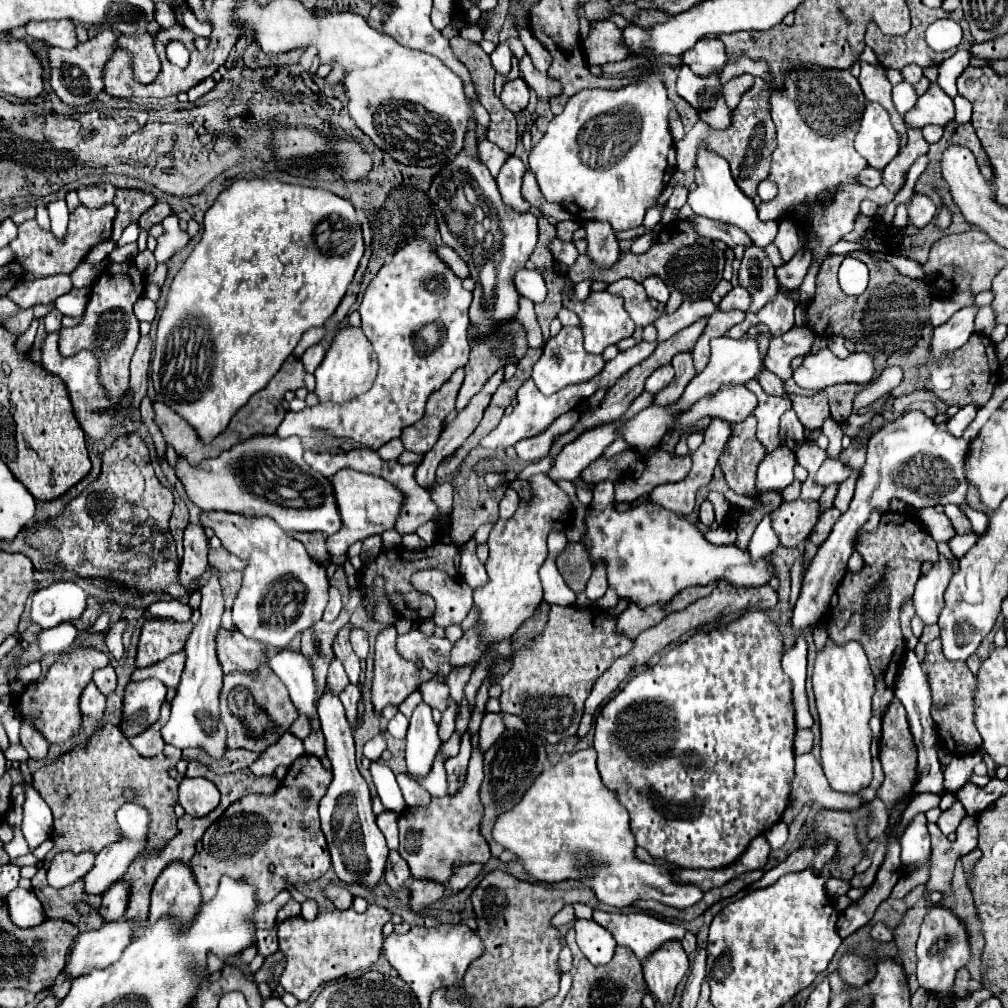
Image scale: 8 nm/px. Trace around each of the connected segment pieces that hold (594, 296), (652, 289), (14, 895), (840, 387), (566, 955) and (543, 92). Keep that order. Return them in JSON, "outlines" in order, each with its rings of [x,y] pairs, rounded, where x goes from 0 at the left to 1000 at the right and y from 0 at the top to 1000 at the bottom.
{"outlines":[[[[559,286],[559,306],[570,310],[576,317],[576,327],[580,333],[580,347],[586,351],[596,351],[602,343],[612,341],[614,337],[622,335],[628,331],[630,321],[624,315],[624,312],[618,306],[618,298],[616,294],[608,294],[604,290],[586,290],[580,298],[574,298],[570,294],[568,286]]],[[[652,274],[642,276],[642,278],[638,280],[638,284],[640,284],[640,288],[642,288],[642,294],[648,296],[648,298],[652,298],[654,302],[660,302],[660,300],[664,298],[664,286],[660,284],[660,280],[658,280],[656,276],[652,276]]],[[[15,881],[7,889],[7,899],[9,899],[11,913],[21,921],[39,919],[45,913],[45,903],[37,893],[37,889],[33,887],[33,883]]],[[[830,381],[830,383],[822,383],[818,387],[820,395],[822,395],[822,403],[824,403],[824,415],[832,421],[840,419],[840,415],[846,411],[846,405],[844,405],[844,399],[846,399],[846,393],[854,387],[856,383],[852,381]]],[[[559,938],[557,946],[555,946],[555,954],[553,954],[553,962],[555,966],[561,966],[566,962],[566,942],[563,938]]],[[[521,56],[519,60],[515,60],[515,67],[517,67],[517,73],[519,73],[519,79],[523,81],[525,87],[531,89],[533,97],[537,101],[545,101],[547,97],[555,95],[559,91],[557,87],[557,81],[545,77],[545,73],[537,73],[531,69],[531,65],[527,63],[525,56]]]]}

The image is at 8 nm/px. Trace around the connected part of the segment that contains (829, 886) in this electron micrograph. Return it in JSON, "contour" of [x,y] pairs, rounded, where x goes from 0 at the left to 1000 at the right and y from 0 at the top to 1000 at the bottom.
{"contour":[[[825,870],[820,873],[818,878],[820,888],[823,890],[839,888],[843,881],[844,879],[842,874]]]}

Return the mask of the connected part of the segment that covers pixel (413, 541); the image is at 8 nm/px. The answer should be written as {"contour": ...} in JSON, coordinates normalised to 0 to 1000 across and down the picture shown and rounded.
{"contour":[[[402,530],[400,532],[400,542],[404,546],[420,546],[420,544],[424,544],[424,540],[414,530]]]}

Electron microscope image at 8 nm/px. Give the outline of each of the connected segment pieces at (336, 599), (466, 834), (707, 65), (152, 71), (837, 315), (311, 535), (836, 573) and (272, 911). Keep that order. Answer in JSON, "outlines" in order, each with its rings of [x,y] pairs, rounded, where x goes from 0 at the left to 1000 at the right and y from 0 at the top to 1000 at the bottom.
{"outlines":[[[[326,583],[326,599],[322,603],[322,609],[320,609],[320,615],[322,617],[330,617],[338,607],[338,589],[334,583]]],[[[471,742],[469,748],[467,748],[467,754],[465,754],[461,782],[453,790],[449,790],[449,792],[445,792],[445,790],[430,792],[430,796],[424,802],[404,804],[402,808],[396,810],[396,847],[404,853],[410,871],[426,871],[426,873],[443,877],[445,869],[447,869],[447,857],[451,853],[455,853],[455,855],[483,855],[487,851],[483,833],[479,831],[479,827],[475,823],[477,812],[479,812],[479,802],[477,802],[477,796],[475,796],[477,776],[479,776],[479,750]]],[[[695,38],[688,50],[676,56],[676,63],[684,65],[691,75],[703,71],[715,71],[721,62],[719,46],[713,38]]],[[[136,32],[132,36],[118,36],[116,48],[124,48],[132,52],[132,69],[136,81],[152,81],[160,69],[160,62],[156,60],[156,52],[152,48],[152,36],[148,32]]],[[[844,252],[850,254],[852,258],[860,260],[862,270],[868,270],[872,274],[864,276],[860,288],[856,290],[856,294],[850,296],[836,296],[836,290],[830,282],[830,270],[822,270],[822,258],[816,260],[814,270],[811,272],[811,290],[807,300],[801,302],[801,325],[805,325],[809,331],[814,333],[836,333],[836,335],[844,335],[848,339],[848,349],[860,349],[866,359],[868,359],[868,367],[890,361],[896,367],[896,379],[888,385],[888,393],[898,393],[906,387],[926,387],[934,397],[938,397],[941,403],[957,403],[957,401],[969,401],[975,403],[979,401],[979,397],[985,391],[987,381],[991,379],[993,373],[993,361],[987,353],[987,341],[983,335],[979,333],[971,333],[965,331],[959,337],[959,343],[955,343],[953,347],[941,349],[938,355],[934,357],[926,357],[922,343],[924,343],[924,333],[926,333],[926,323],[922,319],[922,302],[924,302],[924,292],[920,290],[920,284],[908,276],[900,276],[900,274],[882,274],[882,270],[892,270],[888,264],[884,264],[880,258],[870,258],[864,256],[862,252]]],[[[291,528],[289,532],[297,536],[313,556],[320,558],[326,554],[326,550],[322,548],[322,532],[318,528]]],[[[902,407],[898,413],[890,413],[886,419],[876,421],[860,438],[858,462],[852,468],[848,490],[842,506],[834,510],[828,518],[822,534],[813,542],[809,554],[805,556],[793,595],[787,605],[787,623],[795,625],[799,621],[813,619],[822,603],[822,595],[828,589],[840,567],[840,556],[846,550],[850,526],[870,508],[882,508],[886,494],[904,502],[906,510],[914,504],[930,500],[949,500],[961,506],[959,500],[959,478],[957,478],[957,450],[961,440],[955,435],[945,435],[941,429],[930,425],[930,421],[920,415],[914,407]]],[[[281,883],[277,885],[269,895],[265,897],[259,897],[255,903],[253,903],[253,919],[257,923],[261,921],[271,921],[273,919],[273,909],[275,905],[289,893],[289,885],[287,883]]]]}

